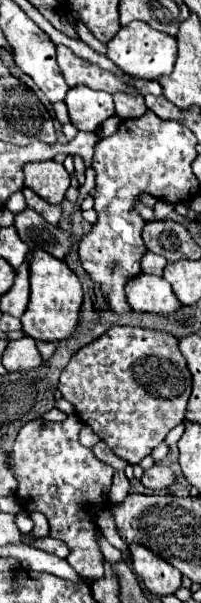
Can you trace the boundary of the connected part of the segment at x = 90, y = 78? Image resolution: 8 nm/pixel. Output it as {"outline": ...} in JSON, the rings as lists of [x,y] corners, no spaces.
{"outline":[[[58,45],[58,67],[66,77],[66,83],[70,83],[70,87],[76,85],[86,85],[90,89],[96,91],[106,91],[110,95],[114,93],[126,93],[126,95],[140,95],[128,81],[124,81],[122,77],[114,75],[112,71],[100,69],[98,65],[92,65],[80,57],[76,57],[68,47]]]}

